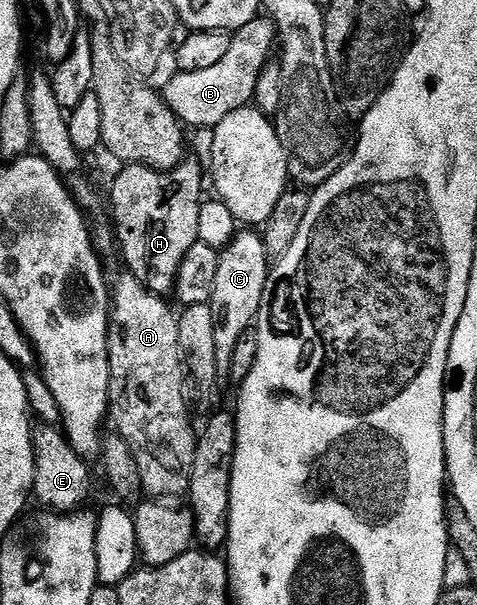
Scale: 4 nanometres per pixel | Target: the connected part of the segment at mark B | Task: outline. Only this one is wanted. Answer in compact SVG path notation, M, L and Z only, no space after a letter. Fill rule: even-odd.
M266 16L245 23L245 27L234 30L229 52L213 67L188 73L176 72L175 78L161 89L163 100L184 126L196 125L199 129L210 130L225 115L252 104L261 71L272 60L271 48L277 45L275 25Z

